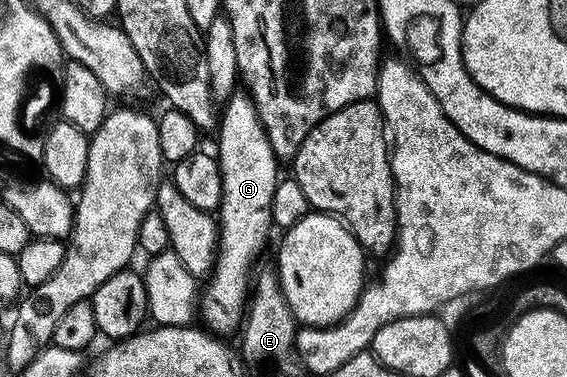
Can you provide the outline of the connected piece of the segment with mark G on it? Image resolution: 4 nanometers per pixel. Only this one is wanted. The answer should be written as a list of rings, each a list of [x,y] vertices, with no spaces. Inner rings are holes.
[[[238,90],[225,104],[226,109],[223,112],[221,109],[220,123],[216,128],[216,159],[218,169],[222,171],[222,200],[216,209],[218,250],[214,267],[200,292],[201,323],[222,338],[233,332],[235,335],[243,323],[252,287],[252,269],[259,263],[258,255],[265,250],[266,239],[274,224],[272,194],[276,194],[280,179],[280,161],[268,142],[253,100],[245,91]]]

